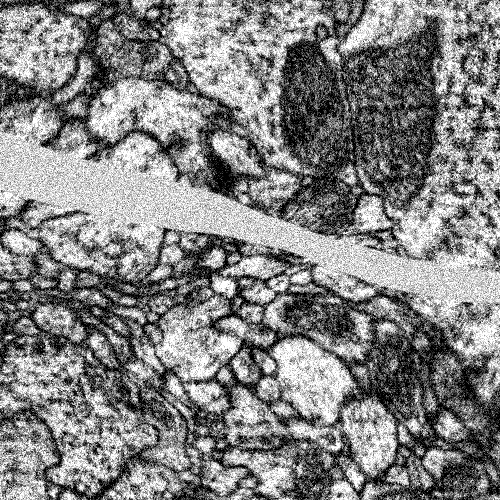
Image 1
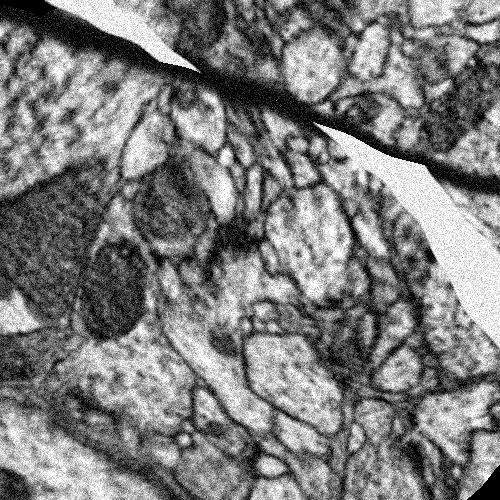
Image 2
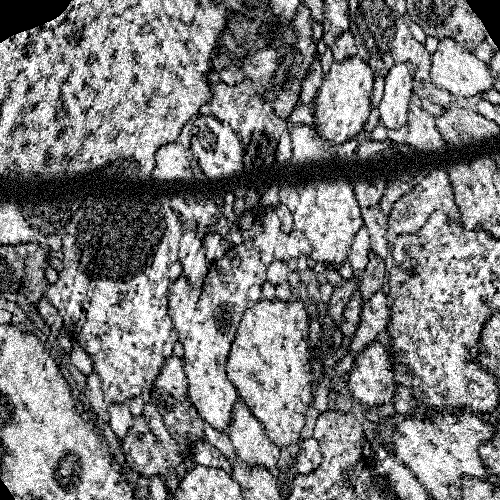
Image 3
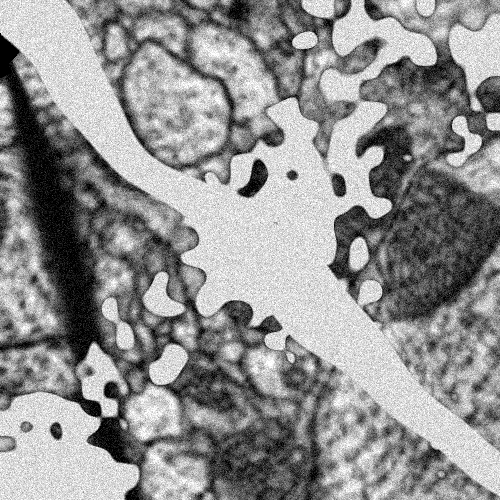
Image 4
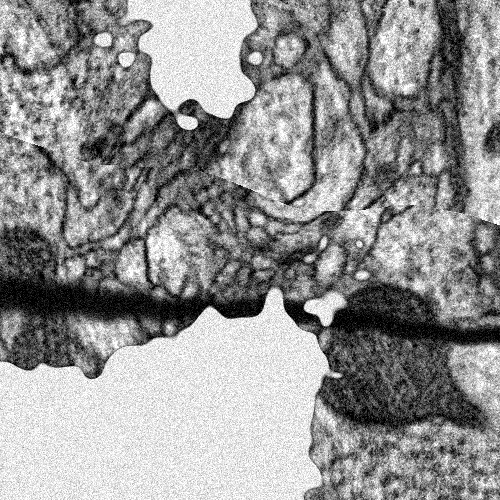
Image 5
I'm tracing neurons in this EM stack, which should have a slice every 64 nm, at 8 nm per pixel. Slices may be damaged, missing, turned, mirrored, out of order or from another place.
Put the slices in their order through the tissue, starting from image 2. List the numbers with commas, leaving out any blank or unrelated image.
2, 3, 5, 1, 4

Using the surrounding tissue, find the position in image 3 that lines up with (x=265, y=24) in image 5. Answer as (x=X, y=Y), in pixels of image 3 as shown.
(x=337, y=461)

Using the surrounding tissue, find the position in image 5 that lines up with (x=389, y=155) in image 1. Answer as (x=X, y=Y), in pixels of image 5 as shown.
(x=357, y=363)

